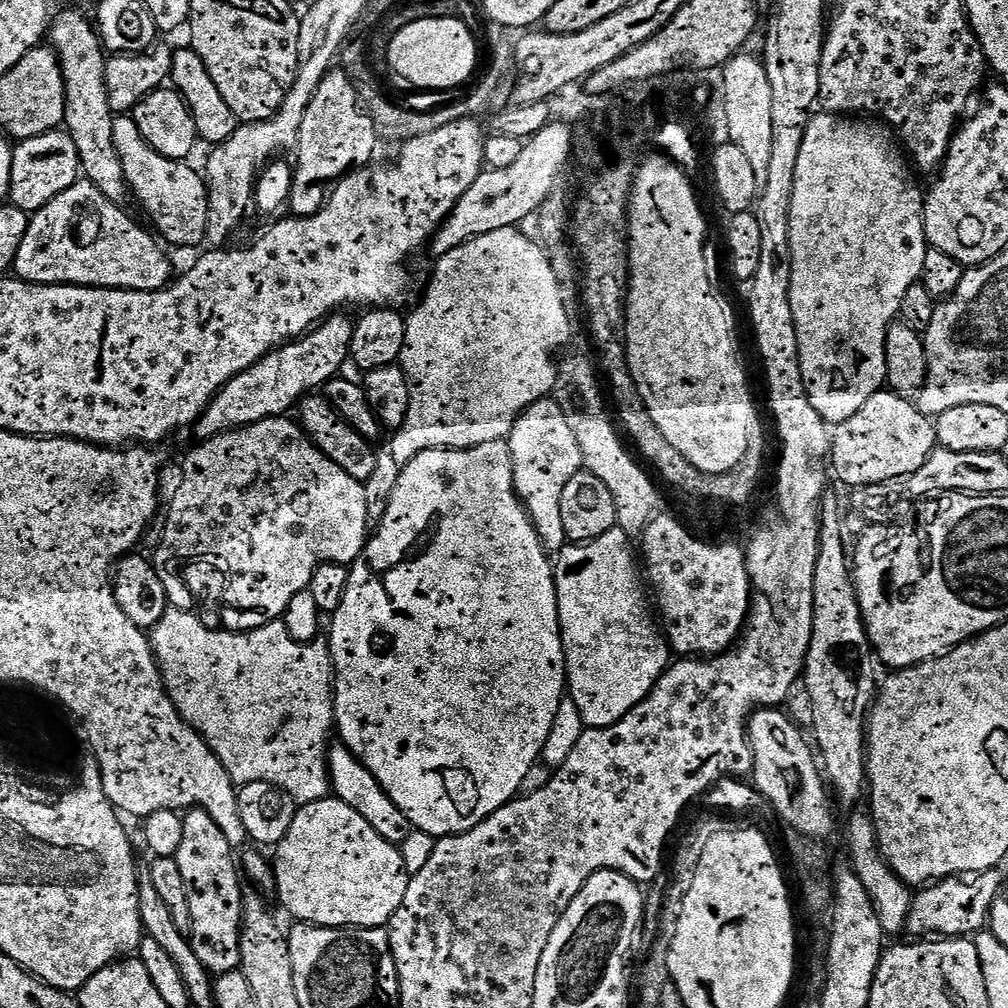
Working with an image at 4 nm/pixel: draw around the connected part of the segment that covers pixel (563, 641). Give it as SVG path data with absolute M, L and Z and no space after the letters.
M614 527L586 544L569 543L560 549L554 560L555 588L556 616L560 619L558 644L562 649L567 695L587 727L609 728L649 696L670 664L670 649L654 619L633 541L623 529Z

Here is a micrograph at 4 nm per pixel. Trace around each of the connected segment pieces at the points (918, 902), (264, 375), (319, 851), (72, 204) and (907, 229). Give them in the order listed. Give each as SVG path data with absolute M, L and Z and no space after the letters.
M991 868L989 872L975 873L971 878L949 878L937 880L921 887L918 894L911 897L907 916L907 931L912 931L916 938L968 938L981 931L989 923L992 904L996 895L1005 887L1003 871Z
M333 314L307 334L267 352L261 360L216 393L216 397L200 413L194 431L200 438L211 438L246 424L283 417L291 408L293 411L297 401L313 390L323 389L328 381L341 375L340 367L350 360L348 347L352 341L353 327L353 321L348 321L344 314Z
M325 798L315 800L313 804L305 804L299 809L286 834L286 838L281 844L275 845L276 860L274 859L274 885L280 891L280 900L284 903L284 908L290 915L296 916L297 921L314 924L322 928L384 928L391 916L398 910L398 906L404 897L404 885L406 883L406 873L404 870L404 860L400 857L400 850L397 845L386 838L380 837L374 826L352 809L346 802L337 798Z
M78 182L62 190L62 194L55 196L45 208L31 213L28 229L22 238L22 246L18 246L15 275L28 284L37 286L78 284L81 288L129 288L131 292L160 291L173 279L172 264L164 257L165 249L157 243L153 233L147 227L139 228L124 211L121 205L110 202L110 198L106 198L106 194L102 194L102 190L98 190L98 186L93 184Z
M840 114L813 115L809 119L808 129L802 138L802 150L798 154L798 166L794 174L794 190L790 202L790 250L792 251L790 302L796 323L796 337L800 351L800 374L804 379L804 388L808 391L808 400L814 406L814 410L818 410L824 423L829 426L846 422L846 418L854 418L854 414L858 414L858 410L862 410L862 406L870 402L872 395L885 387L888 378L886 370L888 328L901 315L900 304L906 292L924 274L924 259L930 247L927 238L924 237L925 193L916 189L916 180L912 177L913 169L902 152L902 157L900 157L899 151L901 152L901 149L887 127L876 122L869 122L864 118L845 118Z

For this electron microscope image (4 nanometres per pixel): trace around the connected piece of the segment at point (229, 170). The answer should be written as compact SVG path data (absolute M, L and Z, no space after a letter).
M289 96L284 100L280 111L270 120L260 121L253 125L245 123L243 126L237 127L236 132L232 135L227 143L217 145L208 158L206 170L204 169L205 181L208 185L208 235L209 241L216 243L213 245L221 245L220 243L228 234L228 232L237 226L238 222L247 214L249 208L253 207L253 194L260 171L275 157L280 151L290 148L293 149L297 145L298 131L301 128L303 114L305 114L305 103Z

